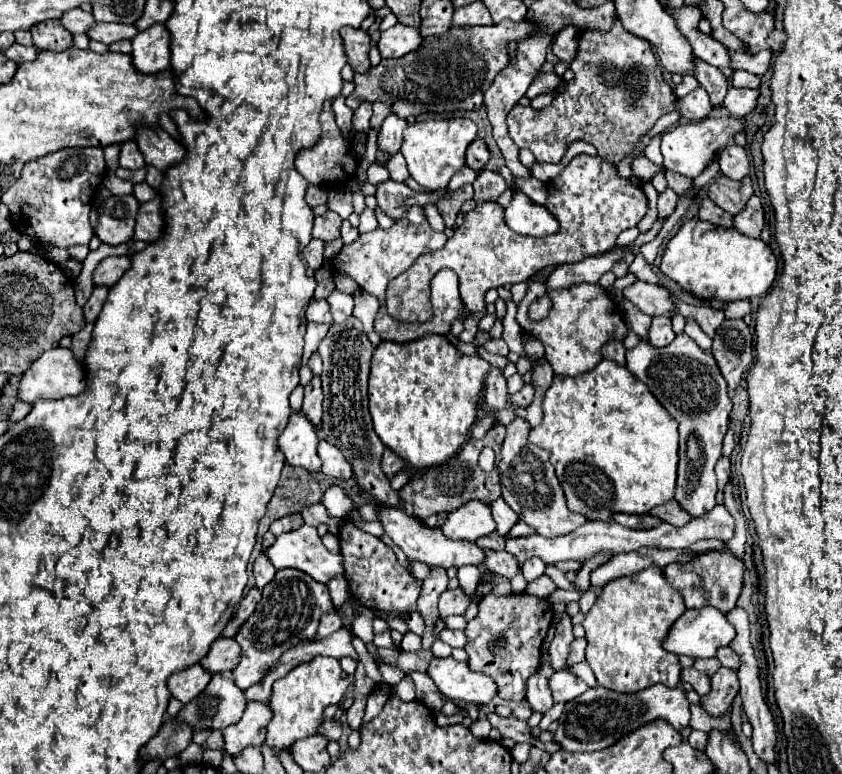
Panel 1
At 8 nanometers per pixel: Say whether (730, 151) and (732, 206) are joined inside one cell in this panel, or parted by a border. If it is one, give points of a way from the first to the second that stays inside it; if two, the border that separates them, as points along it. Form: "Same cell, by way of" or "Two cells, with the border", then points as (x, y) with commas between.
Two cells, with the border (721, 174), (728, 177), (728, 179), (733, 179), (736, 181), (740, 181), (740, 179), (744, 179), (744, 177), (749, 176)

